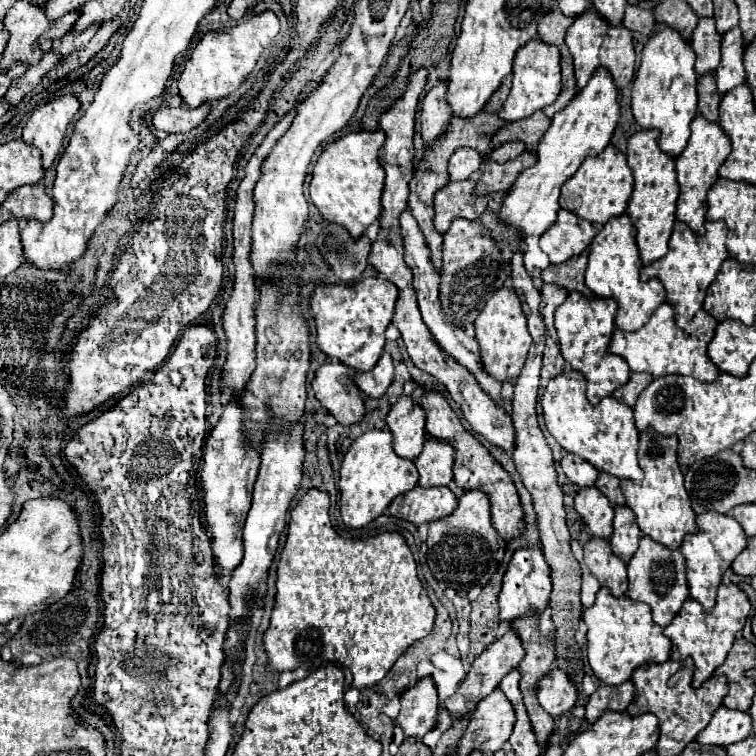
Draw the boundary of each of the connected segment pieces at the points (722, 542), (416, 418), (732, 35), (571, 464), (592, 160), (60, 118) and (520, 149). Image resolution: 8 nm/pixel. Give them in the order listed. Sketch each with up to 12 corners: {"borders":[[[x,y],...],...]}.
{"borders":[[[698,515],[684,537],[690,597],[708,613],[746,547],[738,521]],[[410,397],[390,409],[394,451],[416,459],[426,441],[424,409]],[[742,33],[722,35],[716,69],[720,95],[746,81]],[[574,453],[560,461],[568,481],[580,489],[592,487],[596,469]],[[608,145],[562,185],[560,207],[604,225],[624,215],[632,171]],[[72,93],[38,107],[22,131],[44,169],[60,153],[80,101]],[[510,141],[490,153],[498,163],[518,157],[526,151],[522,141]]]}

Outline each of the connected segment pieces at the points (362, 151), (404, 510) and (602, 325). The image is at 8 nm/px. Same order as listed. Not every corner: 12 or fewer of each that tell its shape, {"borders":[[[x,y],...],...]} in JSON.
{"borders":[[[348,133],[312,169],[310,199],[356,239],[380,217],[386,135]],[[448,487],[398,495],[388,511],[422,525],[450,515],[458,499]],[[570,293],[554,313],[560,353],[598,405],[630,377],[608,353],[614,299]]]}

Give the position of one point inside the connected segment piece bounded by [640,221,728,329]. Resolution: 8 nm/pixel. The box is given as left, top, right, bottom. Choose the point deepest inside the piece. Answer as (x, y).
(693, 261)

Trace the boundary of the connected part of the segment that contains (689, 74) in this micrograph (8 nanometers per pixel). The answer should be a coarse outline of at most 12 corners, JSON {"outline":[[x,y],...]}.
{"outline":[[666,27],[648,39],[632,115],[678,157],[696,117],[694,49]]}

